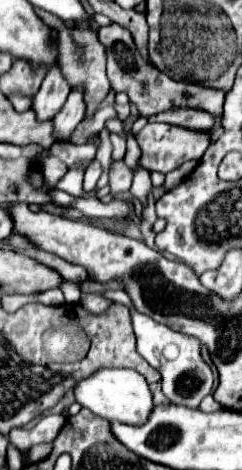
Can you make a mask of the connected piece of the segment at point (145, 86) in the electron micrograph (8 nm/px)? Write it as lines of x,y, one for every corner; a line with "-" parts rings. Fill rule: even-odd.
111,24
99,30
99,40
107,48
107,78
115,92
127,92
129,100
139,108
141,116
153,116
159,112
167,112
171,108
199,108
209,112
213,118
219,118
223,112
225,92
207,88
203,84
193,82
177,82
171,80
165,72
151,66
145,58
141,58
131,32
121,28
119,24

